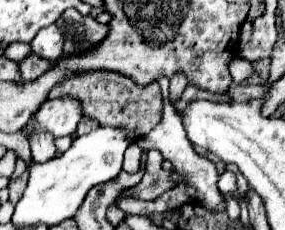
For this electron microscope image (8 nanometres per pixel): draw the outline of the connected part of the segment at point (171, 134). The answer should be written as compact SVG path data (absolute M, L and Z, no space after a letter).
M162 76L158 80L158 83L161 87L161 93L164 99L163 119L159 121L159 125L157 125L153 131L149 131L147 137L141 137L137 145L139 145L141 149L157 149L157 151L163 155L163 159L171 161L173 167L175 167L181 175L187 177L187 183L197 187L197 201L199 201L201 207L205 207L205 209L209 209L209 211L213 211L213 213L225 211L225 207L223 207L223 195L221 195L221 191L219 191L219 187L217 187L219 173L217 173L215 165L213 165L209 159L197 155L195 149L193 149L193 145L189 143L189 139L187 139L187 135L185 135L185 129L183 129L183 125L181 125L181 119L179 119L179 115L177 115L173 103L171 103L171 99L169 99L170 80Z

